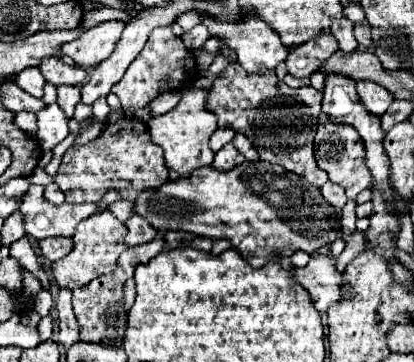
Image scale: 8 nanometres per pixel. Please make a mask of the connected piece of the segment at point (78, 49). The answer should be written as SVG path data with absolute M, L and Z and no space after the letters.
M121 20L101 22L99 26L83 32L79 40L63 44L62 52L73 58L75 64L85 70L95 68L97 64L101 64L111 56L117 40L121 38L123 28L125 28L125 22Z

